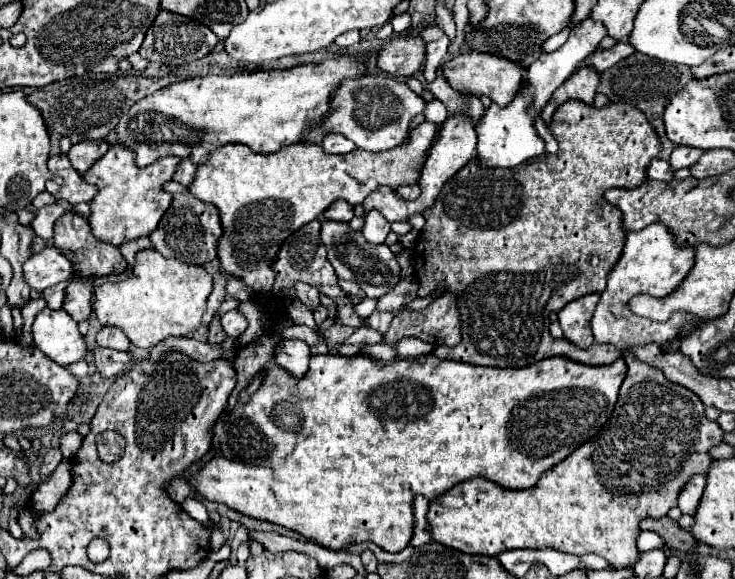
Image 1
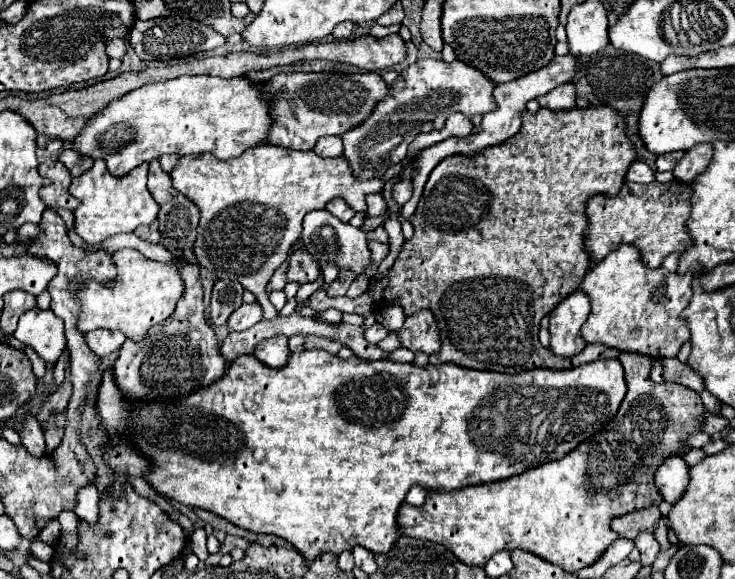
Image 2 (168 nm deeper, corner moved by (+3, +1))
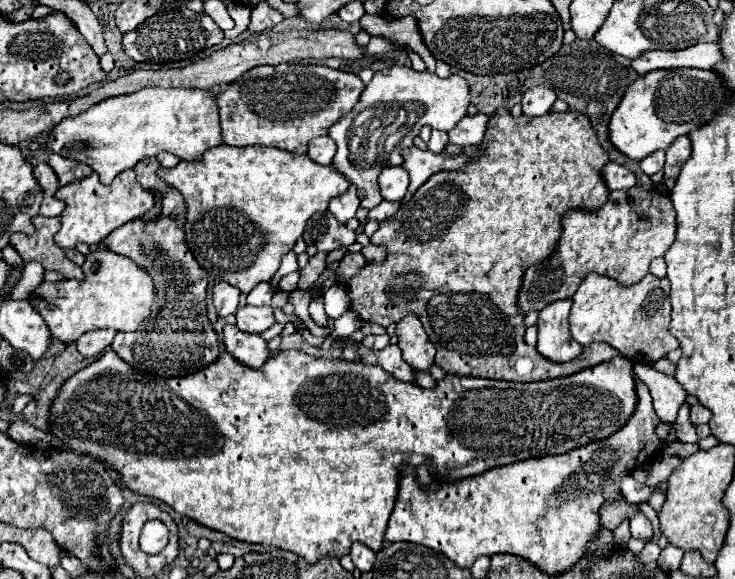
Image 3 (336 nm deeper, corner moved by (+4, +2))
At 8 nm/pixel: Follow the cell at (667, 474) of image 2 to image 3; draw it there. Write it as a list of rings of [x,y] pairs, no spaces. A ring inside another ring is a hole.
[[[625,476],[623,482],[621,482],[621,492],[625,494],[625,498],[629,502],[635,502],[635,504],[647,502],[655,490],[661,490],[665,494],[667,492],[667,482],[659,482],[655,486],[641,486],[633,478],[629,478],[629,476]]]

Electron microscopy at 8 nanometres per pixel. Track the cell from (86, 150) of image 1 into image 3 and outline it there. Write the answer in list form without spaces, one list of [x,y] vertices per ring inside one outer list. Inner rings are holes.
[[[51,154],[47,164],[57,172],[61,186],[75,182],[75,180],[83,180],[85,176],[89,176],[93,172],[91,168],[87,168],[87,164],[79,164],[77,160],[67,160],[59,154]]]

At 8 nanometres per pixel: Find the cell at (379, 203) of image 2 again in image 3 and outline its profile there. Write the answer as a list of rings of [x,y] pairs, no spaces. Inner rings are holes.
[[[391,66],[391,68],[383,68],[379,72],[375,72],[373,80],[365,86],[359,102],[355,104],[355,108],[343,116],[337,124],[333,124],[329,128],[329,136],[335,140],[337,144],[337,154],[333,158],[333,166],[343,172],[351,184],[355,184],[357,190],[363,192],[361,198],[361,206],[371,210],[375,206],[379,206],[383,202],[381,192],[379,192],[379,182],[377,176],[383,170],[385,164],[401,164],[401,148],[391,150],[389,154],[385,152],[385,144],[413,144],[413,138],[419,136],[421,126],[429,124],[431,128],[439,128],[439,130],[451,130],[461,118],[467,116],[467,108],[471,104],[471,90],[469,84],[463,76],[459,74],[451,74],[447,78],[439,78],[435,72],[417,72],[409,66]]]

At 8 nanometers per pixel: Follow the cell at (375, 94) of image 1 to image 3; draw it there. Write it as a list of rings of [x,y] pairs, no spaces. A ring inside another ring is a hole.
[[[279,64],[259,66],[245,72],[239,80],[229,84],[225,92],[217,96],[221,110],[223,142],[231,146],[275,146],[295,154],[305,154],[309,140],[327,134],[327,128],[335,120],[343,118],[357,104],[365,84],[357,74],[325,68],[325,66],[303,66],[303,64]]]

